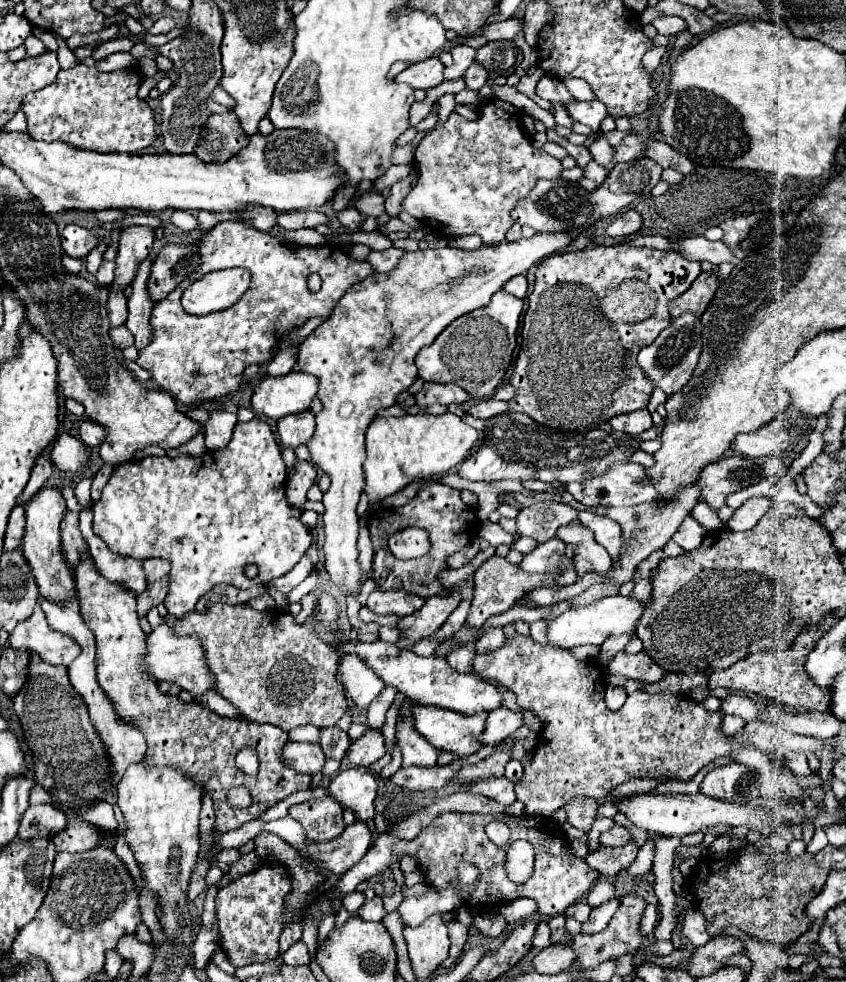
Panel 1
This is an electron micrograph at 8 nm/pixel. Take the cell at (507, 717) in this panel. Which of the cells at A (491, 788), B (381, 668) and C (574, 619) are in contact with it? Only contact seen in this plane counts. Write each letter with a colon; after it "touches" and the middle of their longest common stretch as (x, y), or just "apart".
A: apart
B: touches (495, 709)
C: apart

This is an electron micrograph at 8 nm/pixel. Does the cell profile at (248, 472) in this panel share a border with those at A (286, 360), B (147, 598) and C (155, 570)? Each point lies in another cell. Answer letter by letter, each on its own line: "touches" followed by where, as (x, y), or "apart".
A: apart
B: touches (168, 588)
C: touches (161, 558)

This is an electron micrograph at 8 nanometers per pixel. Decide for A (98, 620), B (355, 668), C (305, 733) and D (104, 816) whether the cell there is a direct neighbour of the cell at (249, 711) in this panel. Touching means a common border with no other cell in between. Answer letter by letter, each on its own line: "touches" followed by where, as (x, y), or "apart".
A: touches (265, 723)
B: touches (340, 681)
C: touches (305, 725)
D: apart

